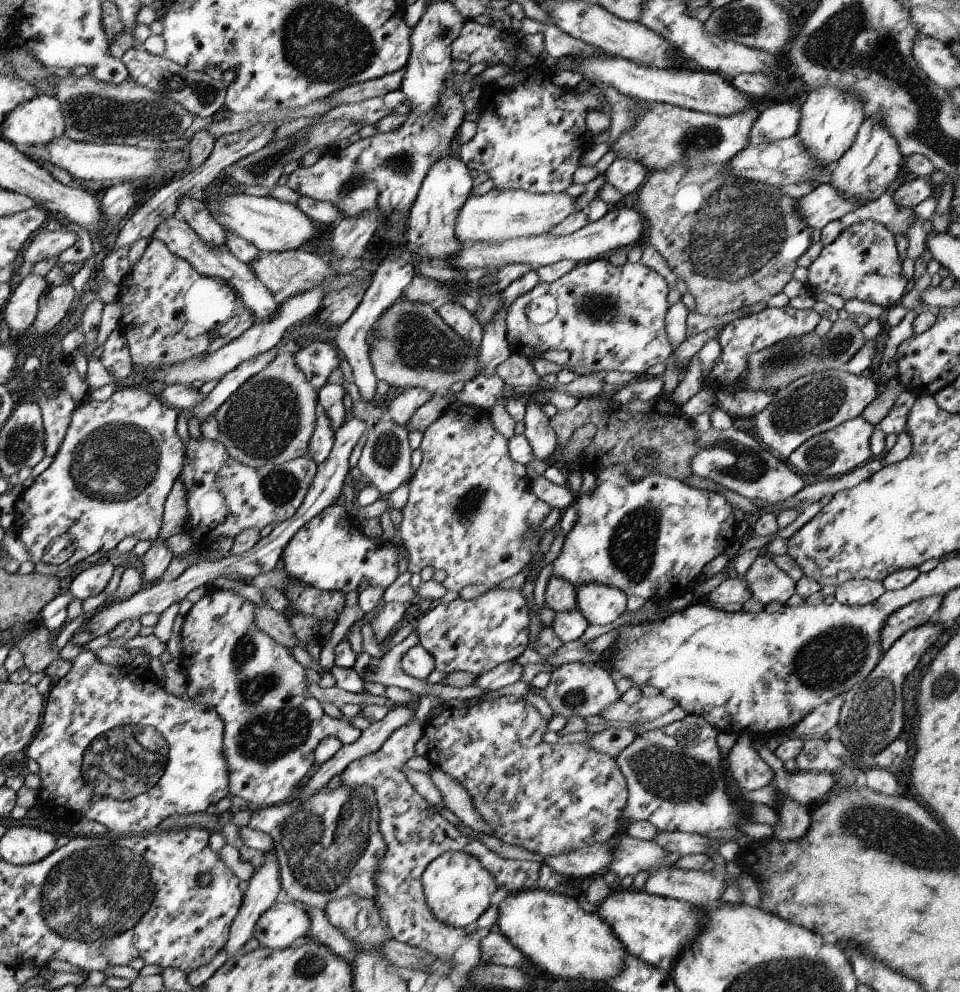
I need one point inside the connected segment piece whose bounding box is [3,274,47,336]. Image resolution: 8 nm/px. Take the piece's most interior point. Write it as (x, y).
(21, 308)

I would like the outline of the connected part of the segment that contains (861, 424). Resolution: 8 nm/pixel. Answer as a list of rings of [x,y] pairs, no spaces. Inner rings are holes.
[[[861,416],[847,420],[823,434],[817,434],[815,438],[809,438],[807,442],[803,442],[797,450],[793,450],[793,454],[787,458],[789,468],[799,474],[821,474],[827,478],[837,478],[837,476],[845,476],[847,472],[861,468],[865,462],[869,462],[873,456],[869,452],[869,436],[875,430],[875,426],[867,424]]]

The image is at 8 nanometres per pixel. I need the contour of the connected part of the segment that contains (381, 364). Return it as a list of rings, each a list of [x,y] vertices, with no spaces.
[[[397,298],[379,316],[373,330],[375,334],[369,342],[369,362],[375,380],[383,380],[389,388],[421,388],[431,394],[431,398],[415,410],[413,418],[407,420],[407,432],[425,432],[427,426],[431,426],[449,406],[455,404],[451,386],[457,382],[469,382],[481,370],[481,366],[477,366],[479,348],[473,348],[449,326],[445,326],[429,304],[405,302]]]

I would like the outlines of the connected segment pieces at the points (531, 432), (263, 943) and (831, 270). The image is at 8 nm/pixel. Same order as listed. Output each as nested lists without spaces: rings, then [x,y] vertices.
[[[537,402],[525,404],[523,422],[525,422],[523,436],[533,452],[533,458],[547,462],[547,458],[555,452],[557,436],[553,434],[551,426],[549,426],[549,418],[541,412],[541,404],[537,404]]]
[[[271,904],[253,930],[261,948],[285,950],[297,938],[307,938],[309,916],[301,904]]]
[[[865,220],[843,228],[831,244],[823,246],[821,254],[807,268],[807,288],[815,292],[837,294],[839,298],[843,298],[843,302],[853,298],[889,310],[893,306],[899,306],[901,298],[911,288],[911,282],[905,280],[901,266],[903,262],[899,262],[897,256],[895,236],[885,230],[883,224]]]

